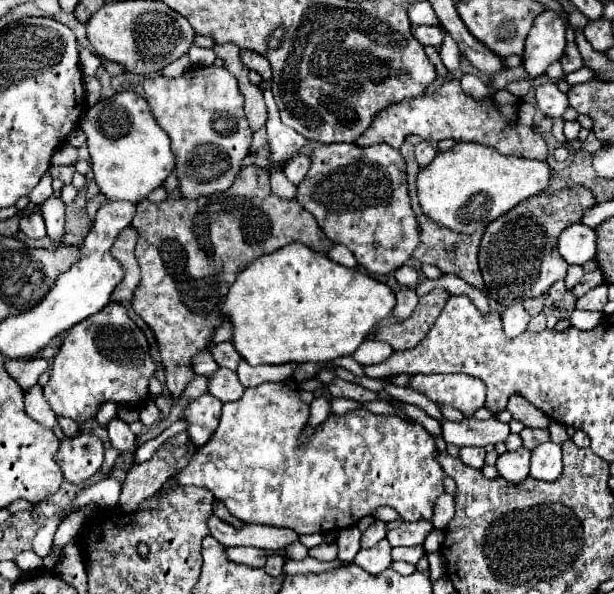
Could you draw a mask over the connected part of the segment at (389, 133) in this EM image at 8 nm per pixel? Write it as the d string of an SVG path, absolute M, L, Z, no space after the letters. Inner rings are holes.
M456 78L444 82L436 92L414 96L408 100L400 100L396 104L390 104L378 116L374 116L370 128L358 136L354 144L358 146L372 146L372 144L390 144L392 148L400 148L406 140L406 136L414 134L424 138L426 142L438 142L444 138L452 138L456 142L482 142L490 144L492 148L498 148L502 154L516 154L522 158L536 158L546 160L548 158L548 144L542 138L542 134L534 132L532 118L534 118L534 106L528 102L518 104L518 114L514 122L508 122L496 108L494 96L474 100L464 94L460 88L460 82Z

